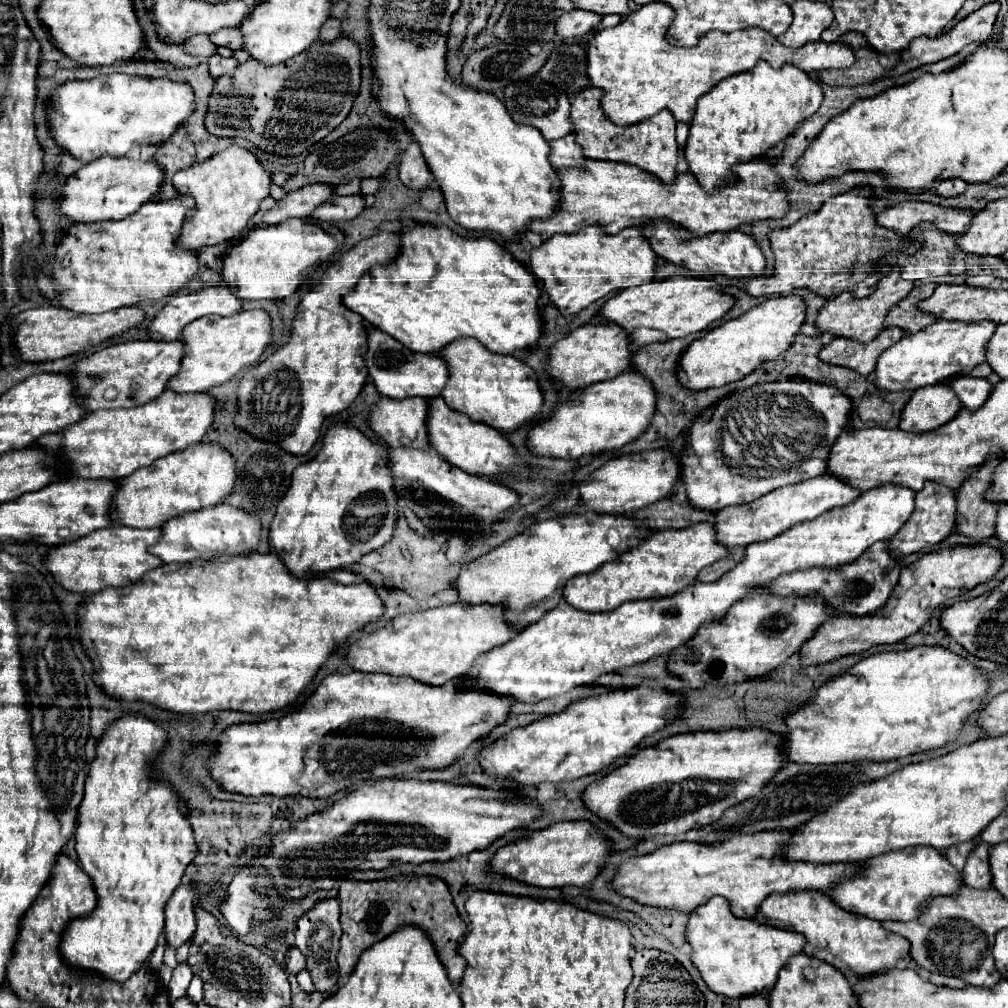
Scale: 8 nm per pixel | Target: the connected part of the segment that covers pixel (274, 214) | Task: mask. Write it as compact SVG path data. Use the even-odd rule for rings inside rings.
M309 184L299 188L297 192L285 194L271 210L263 214L263 226L281 224L287 218L307 218L311 212L323 204L325 198L331 196L333 188L325 188L325 184Z

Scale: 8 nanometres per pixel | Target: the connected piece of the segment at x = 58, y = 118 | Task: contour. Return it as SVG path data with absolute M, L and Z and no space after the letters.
M107 74L95 76L91 80L67 80L61 84L49 100L49 132L57 146L79 158L83 164L93 162L105 154L109 156L125 156L131 148L139 146L157 146L165 142L181 122L193 112L193 90L189 84L177 84L165 78L133 78L129 74Z

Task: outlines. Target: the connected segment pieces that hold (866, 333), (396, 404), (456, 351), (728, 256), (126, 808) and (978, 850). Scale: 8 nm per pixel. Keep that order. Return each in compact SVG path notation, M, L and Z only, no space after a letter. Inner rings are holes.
M895 270L887 276L883 276L877 290L867 298L857 300L849 292L843 292L843 294L827 300L827 304L821 308L821 312L815 320L815 326L821 334L829 332L837 338L849 338L849 340L857 340L863 344L871 342L883 330L883 320L885 320L891 304L897 304L897 300L901 300L901 296L905 296L905 292L909 292L911 288L913 288L913 284L907 280L901 280L899 270Z
M381 398L375 406L371 406L367 414L367 426L383 438L383 442L391 448L429 448L425 418L427 418L427 400L389 400Z
M459 338L443 348L441 358L449 366L449 380L441 398L451 410L467 414L475 422L489 424L499 432L513 432L531 420L543 404L543 394L533 370L515 356L501 356L489 352L479 340Z
M651 222L643 226L643 236L649 240L653 252L667 262L685 266L697 274L719 274L727 278L753 278L761 276L765 268L765 258L755 242L753 236L739 232L739 230L729 230L729 232L713 232L707 236L691 236L691 232L681 230L679 226L671 222Z
M125 716L121 720L117 720L103 736L103 740L99 742L97 746L97 754L95 754L95 760L91 762L91 772L89 772L89 778L85 782L85 796L81 800L81 806L79 806L79 816L77 816L77 830L75 830L75 850L77 850L77 858L83 866L83 870L91 876L93 880L93 888L97 892L97 908L93 912L89 912L87 916L79 916L75 920L71 920L67 924L67 928L63 930L61 934L61 956L65 960L65 964L69 964L71 968L77 968L77 970L85 970L85 972L97 972L109 980L115 980L115 982L125 982L129 980L137 970L141 970L141 966L147 962L147 958L151 956L151 952L155 950L157 942L159 942L159 936L163 934L163 926L165 926L165 904L167 900L171 898L173 890L179 886L181 882L181 876L185 872L185 868L193 862L199 846L193 838L193 830L189 828L189 824L185 824L185 816L181 816L181 812L177 812L177 796L175 796L175 790L163 782L163 784L157 784L149 778L149 762L159 754L159 750L163 750L167 746L167 736L163 732L163 728L159 728L155 722L149 722L147 718L143 716Z
M977 842L973 852L967 858L965 864L965 884L973 888L987 888L991 886L991 876L989 876L989 844Z

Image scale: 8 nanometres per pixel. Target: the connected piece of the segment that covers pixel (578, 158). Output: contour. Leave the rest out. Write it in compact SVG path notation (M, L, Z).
M567 134L559 140L549 142L549 162L553 168L569 168L575 166L579 168L581 164L585 164L581 146L573 140L573 134Z

